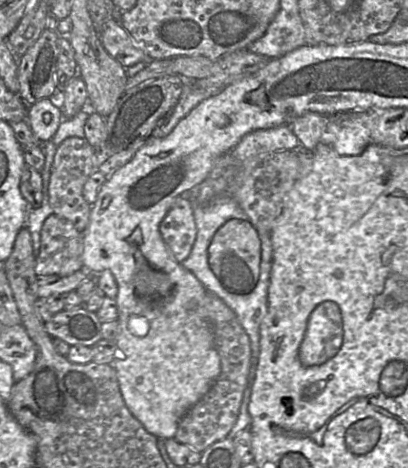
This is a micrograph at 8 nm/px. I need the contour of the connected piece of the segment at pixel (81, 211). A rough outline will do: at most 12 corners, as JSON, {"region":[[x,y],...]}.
{"region":[[85,138],[57,146],[49,180],[53,214],[84,234],[91,205],[82,195],[95,170]]}

